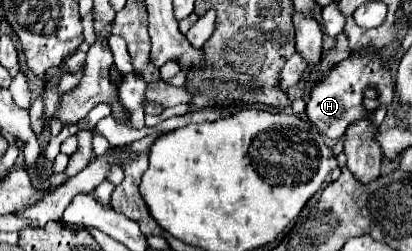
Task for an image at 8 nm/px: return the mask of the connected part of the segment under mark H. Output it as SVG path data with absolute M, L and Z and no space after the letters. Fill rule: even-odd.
M353 53L351 57L347 57L345 61L341 61L339 65L335 65L329 75L317 83L307 99L307 117L309 121L321 129L329 139L339 139L343 137L343 133L347 131L349 125L369 117L371 111L365 109L363 105L363 91L367 87L375 87L379 93L379 103L381 107L389 107L393 103L395 97L395 85L393 85L393 75L391 71L385 67L385 59L379 53Z

